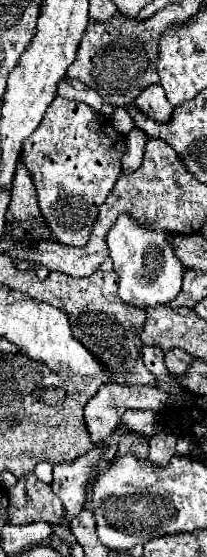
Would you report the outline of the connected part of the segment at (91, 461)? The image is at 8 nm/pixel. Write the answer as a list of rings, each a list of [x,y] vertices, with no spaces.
[[[106,443],[96,445],[92,451],[76,457],[72,463],[54,465],[54,481],[52,489],[62,499],[66,509],[66,523],[76,517],[76,513],[82,511],[86,503],[86,489],[98,471],[98,461],[102,459],[104,449],[108,449]]]

